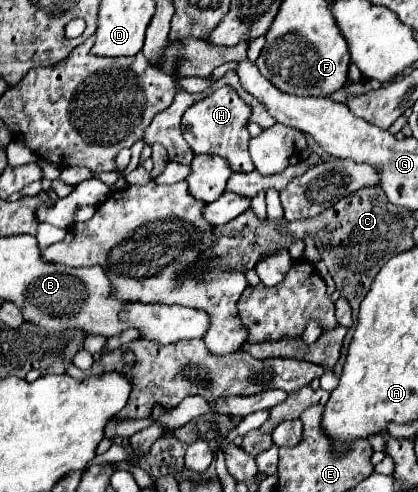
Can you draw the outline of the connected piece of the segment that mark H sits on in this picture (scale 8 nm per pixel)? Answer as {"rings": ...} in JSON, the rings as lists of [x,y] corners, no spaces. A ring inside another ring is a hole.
{"rings":[[[223,86],[205,100],[193,104],[183,114],[183,124],[181,124],[183,138],[189,142],[195,154],[217,154],[229,162],[229,168],[233,172],[251,172],[255,170],[247,150],[251,136],[245,128],[249,114],[251,108],[237,96],[237,92],[231,86]]]}

